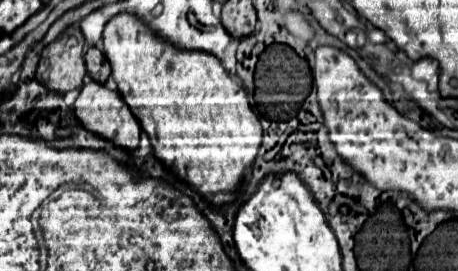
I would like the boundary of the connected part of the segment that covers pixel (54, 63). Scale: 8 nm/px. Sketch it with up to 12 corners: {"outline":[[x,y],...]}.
{"outline":[[70,25],[42,49],[48,89],[82,87],[86,41]]}

